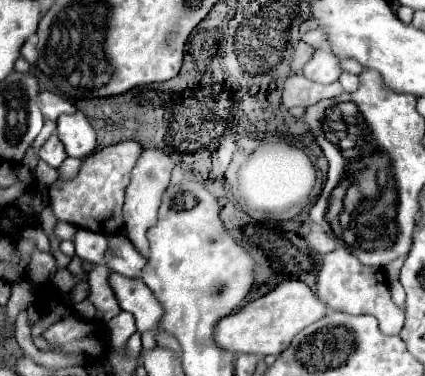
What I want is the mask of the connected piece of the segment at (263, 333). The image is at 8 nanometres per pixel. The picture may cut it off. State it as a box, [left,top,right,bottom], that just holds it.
[214,280,328,356]

